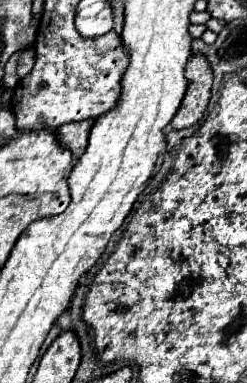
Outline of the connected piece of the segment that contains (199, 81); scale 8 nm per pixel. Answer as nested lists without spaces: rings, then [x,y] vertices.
[[[192,55],[184,75],[188,79],[188,91],[180,105],[180,113],[176,113],[176,117],[170,121],[172,129],[192,127],[204,115],[210,99],[212,69],[204,55]]]

